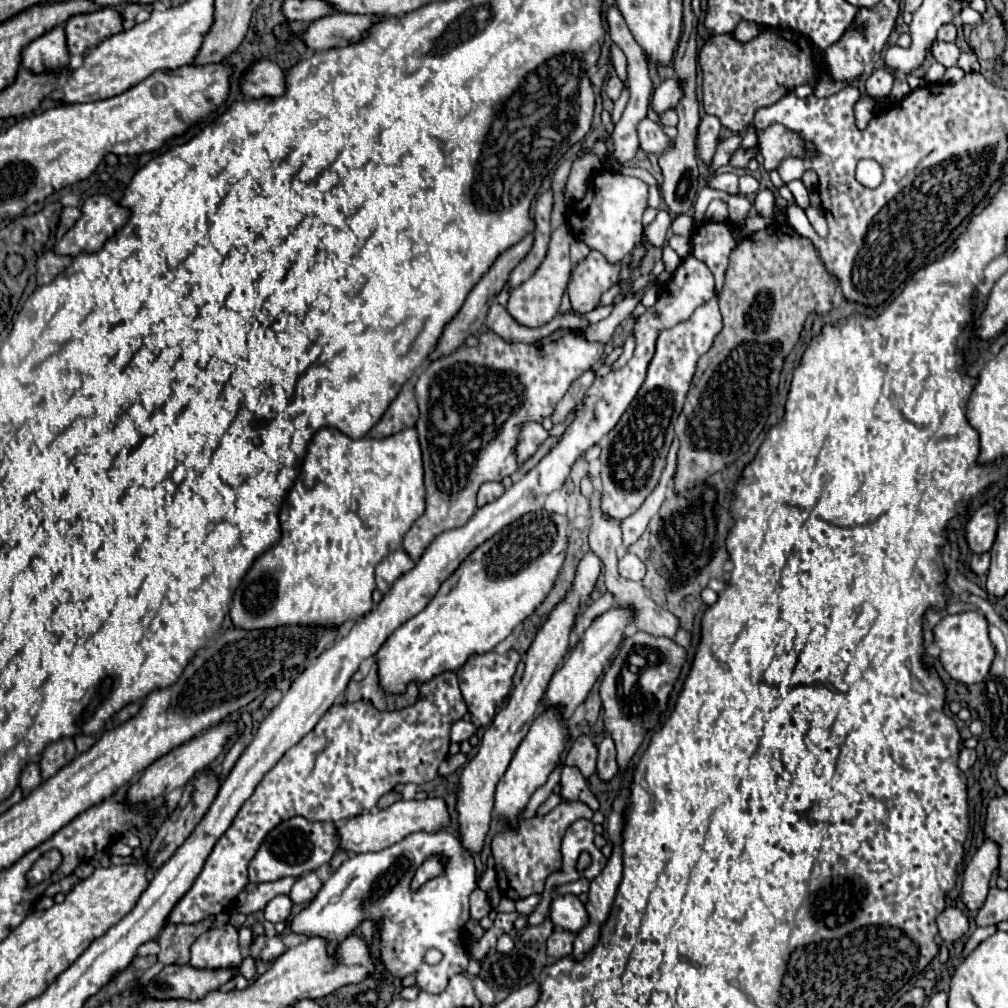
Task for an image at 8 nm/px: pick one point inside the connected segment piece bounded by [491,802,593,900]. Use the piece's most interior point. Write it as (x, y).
(526, 853)

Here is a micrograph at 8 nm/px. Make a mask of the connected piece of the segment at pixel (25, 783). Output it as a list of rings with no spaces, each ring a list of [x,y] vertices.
[[[35,762],[27,764],[25,770],[21,772],[21,788],[23,788],[23,792],[29,794],[31,790],[35,790],[35,788],[41,784],[41,780],[43,780],[43,778],[41,778],[39,766],[37,766]]]

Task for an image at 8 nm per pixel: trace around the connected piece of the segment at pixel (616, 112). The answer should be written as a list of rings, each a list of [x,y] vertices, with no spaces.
[[[625,86],[625,88],[623,88],[623,92],[621,92],[621,96],[619,96],[619,100],[615,102],[613,112],[611,112],[611,120],[613,120],[613,124],[617,124],[617,122],[619,122],[619,118],[621,118],[621,114],[623,114],[623,110],[625,110],[627,100],[629,100],[629,88]]]

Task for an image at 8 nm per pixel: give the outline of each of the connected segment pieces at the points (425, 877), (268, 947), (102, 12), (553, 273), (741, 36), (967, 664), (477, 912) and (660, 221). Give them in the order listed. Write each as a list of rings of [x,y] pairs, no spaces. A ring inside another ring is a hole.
[[[441,854],[429,856],[429,858],[417,868],[417,872],[415,872],[415,876],[413,876],[413,882],[411,882],[411,890],[419,890],[425,882],[441,876],[443,870],[445,870],[445,866],[443,866],[443,856],[441,856]]]
[[[271,936],[271,938],[267,938],[265,944],[259,942],[257,948],[259,948],[259,950],[255,952],[253,958],[257,958],[257,960],[273,960],[273,958],[277,958],[277,956],[285,950],[285,944],[283,944],[283,940],[281,940],[279,936]],[[257,954],[261,954],[261,956],[257,956]]]
[[[105,6],[95,12],[75,14],[65,22],[67,50],[69,54],[85,54],[87,48],[117,34],[121,28],[121,16],[117,10]]]
[[[563,222],[557,230],[553,230],[549,252],[547,252],[543,264],[537,268],[537,272],[527,282],[523,282],[521,286],[511,290],[507,310],[519,324],[535,328],[535,326],[547,324],[559,312],[559,302],[561,302],[561,296],[563,296],[563,292],[567,288],[569,274],[571,274],[571,268],[573,268],[571,258],[569,258],[569,244],[571,244],[573,238],[575,236],[573,236],[567,222]]]
[[[739,22],[733,30],[733,36],[739,40],[739,42],[751,42],[755,36],[759,36],[759,32],[763,32],[763,24],[757,24],[757,22]]]
[[[967,610],[961,614],[945,616],[935,628],[935,644],[943,650],[941,652],[941,662],[945,670],[951,674],[951,678],[963,682],[963,684],[977,684],[981,682],[991,668],[991,662],[995,658],[995,648],[989,640],[989,624],[987,618],[977,612],[977,610]]]
[[[475,888],[471,894],[471,918],[481,920],[491,912],[491,904],[481,888]]]
[[[659,210],[659,212],[657,212],[657,218],[645,228],[645,234],[647,234],[649,244],[661,248],[661,246],[665,244],[665,234],[667,234],[669,226],[671,226],[671,216],[669,216],[669,212],[667,212],[667,210]]]

